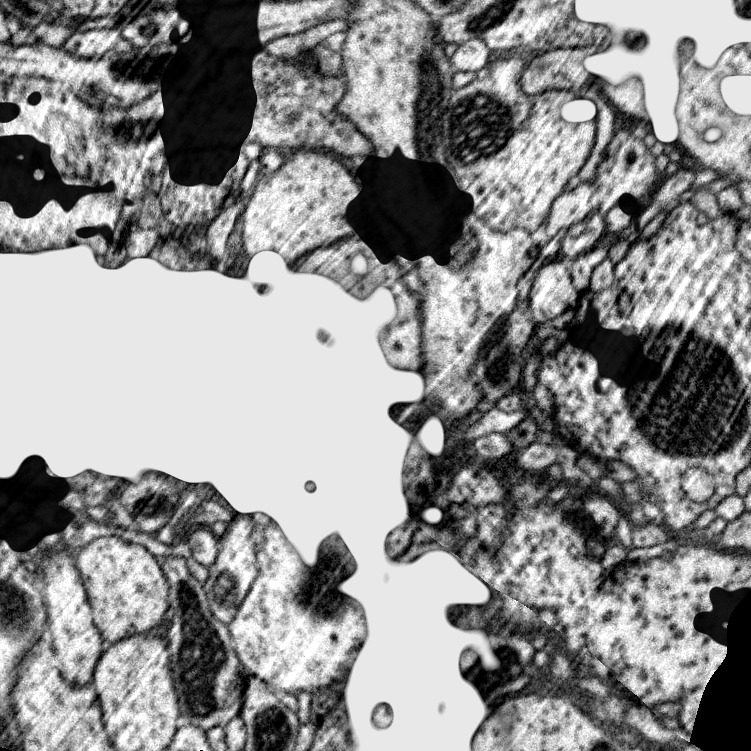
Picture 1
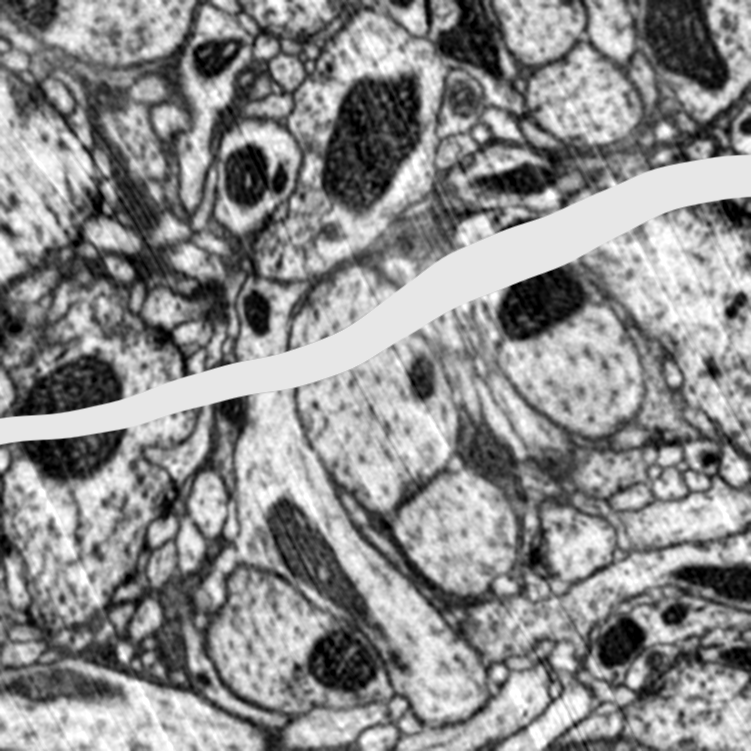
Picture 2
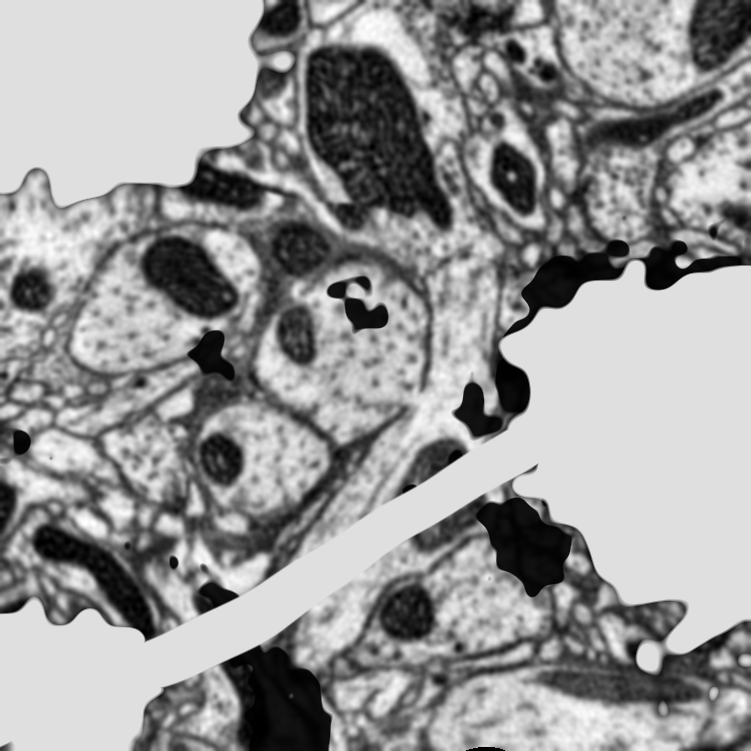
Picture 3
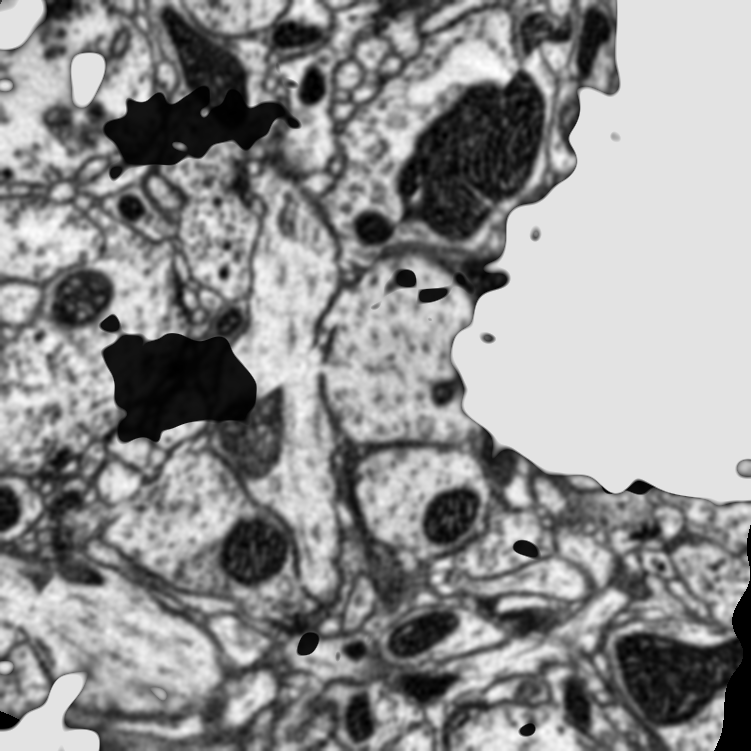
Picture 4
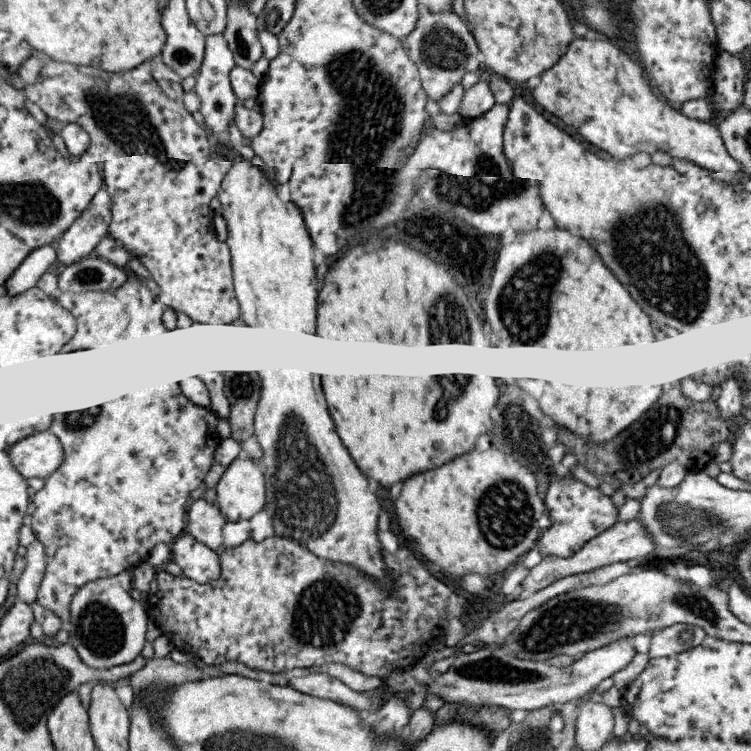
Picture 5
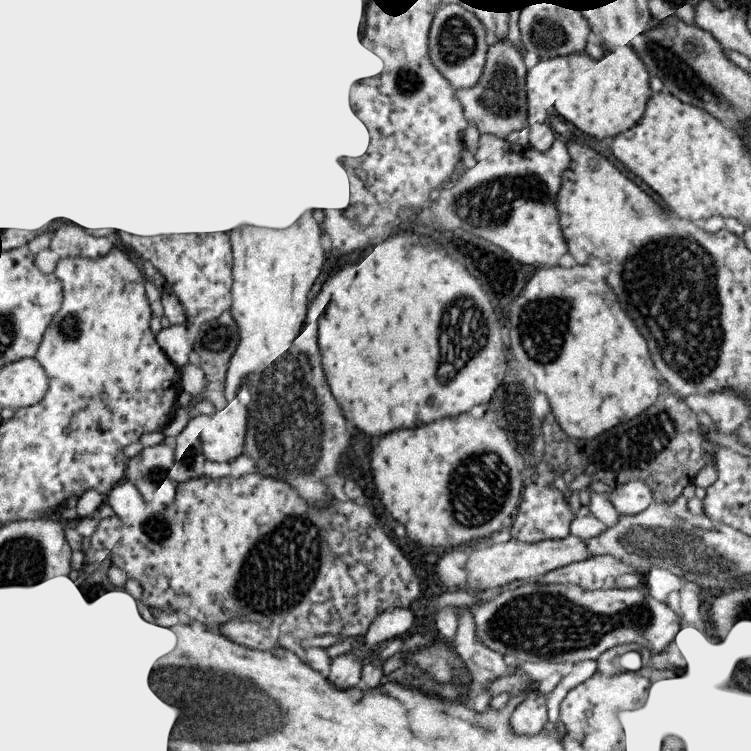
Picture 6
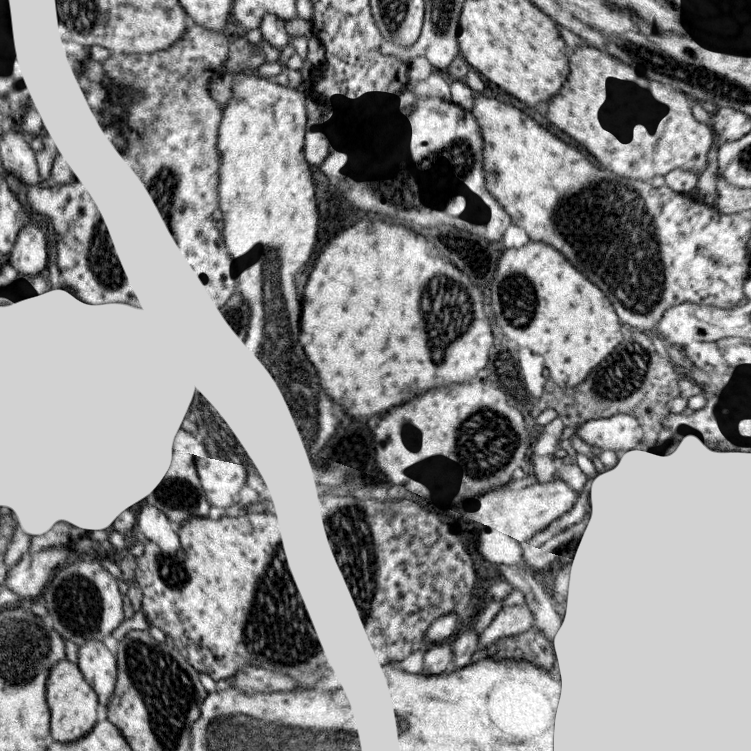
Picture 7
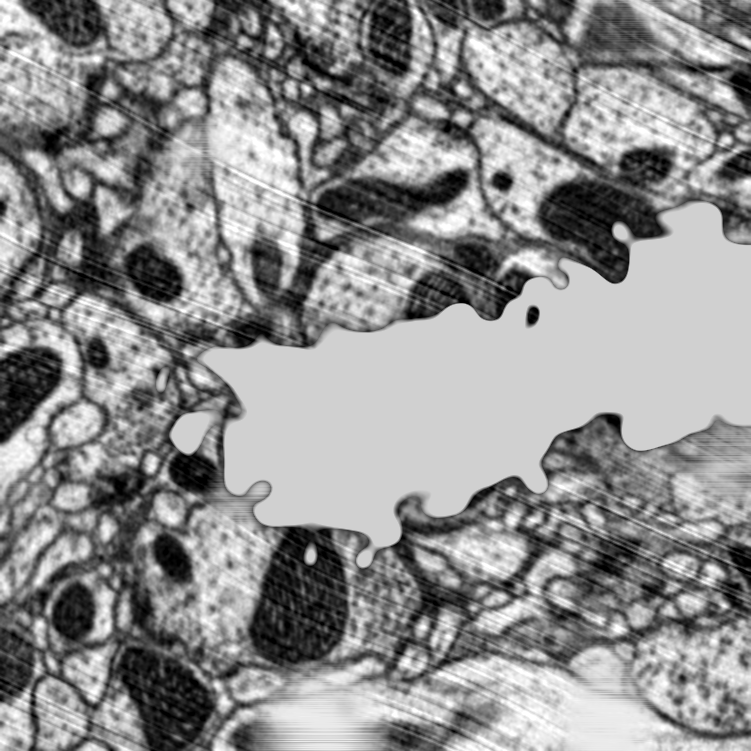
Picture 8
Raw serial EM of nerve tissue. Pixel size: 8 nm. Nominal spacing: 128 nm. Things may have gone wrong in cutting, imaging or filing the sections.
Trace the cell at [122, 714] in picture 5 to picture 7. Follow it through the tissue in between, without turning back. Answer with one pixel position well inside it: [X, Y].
[97, 664]

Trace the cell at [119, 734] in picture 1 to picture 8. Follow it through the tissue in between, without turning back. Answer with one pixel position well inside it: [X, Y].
[520, 69]

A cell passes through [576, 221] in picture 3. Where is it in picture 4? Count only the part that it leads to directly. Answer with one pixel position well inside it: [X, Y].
[166, 198]

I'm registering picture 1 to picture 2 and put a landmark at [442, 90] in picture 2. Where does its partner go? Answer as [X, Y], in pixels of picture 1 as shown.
[247, 614]

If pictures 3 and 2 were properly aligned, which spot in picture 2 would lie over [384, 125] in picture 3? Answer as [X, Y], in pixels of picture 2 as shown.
[357, 129]

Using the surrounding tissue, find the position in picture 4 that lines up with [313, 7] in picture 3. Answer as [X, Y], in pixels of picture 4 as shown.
[567, 56]

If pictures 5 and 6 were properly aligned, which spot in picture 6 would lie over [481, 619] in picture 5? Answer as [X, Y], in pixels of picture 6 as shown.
[435, 602]

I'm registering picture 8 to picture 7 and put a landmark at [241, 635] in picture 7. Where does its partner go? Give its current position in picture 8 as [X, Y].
[262, 635]

